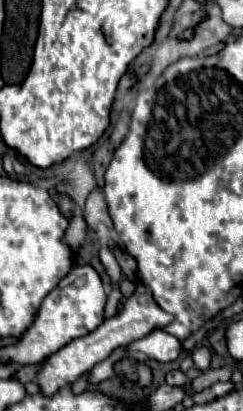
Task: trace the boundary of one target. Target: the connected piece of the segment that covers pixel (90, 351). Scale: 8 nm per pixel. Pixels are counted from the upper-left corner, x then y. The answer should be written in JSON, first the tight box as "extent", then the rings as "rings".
{"extent":[38,283,174,395],"rings":[[[138,283],[134,295],[132,295],[130,299],[126,299],[126,303],[122,305],[122,311],[120,311],[118,315],[114,315],[114,317],[110,317],[110,319],[104,319],[104,323],[102,323],[98,329],[94,329],[92,333],[88,333],[88,335],[84,335],[84,337],[80,337],[80,339],[74,339],[70,345],[62,347],[60,351],[56,351],[54,355],[50,355],[50,357],[44,361],[44,369],[38,373],[38,385],[40,385],[42,393],[44,393],[44,395],[52,395],[52,393],[56,393],[60,387],[72,385],[84,371],[90,371],[96,363],[104,361],[116,347],[128,345],[128,343],[132,343],[132,341],[136,341],[136,339],[142,339],[142,337],[146,337],[150,331],[168,325],[172,319],[174,319],[174,317],[172,317],[170,313],[162,311],[162,309],[156,305],[150,289],[148,289],[146,285],[142,285],[142,283]]]}

